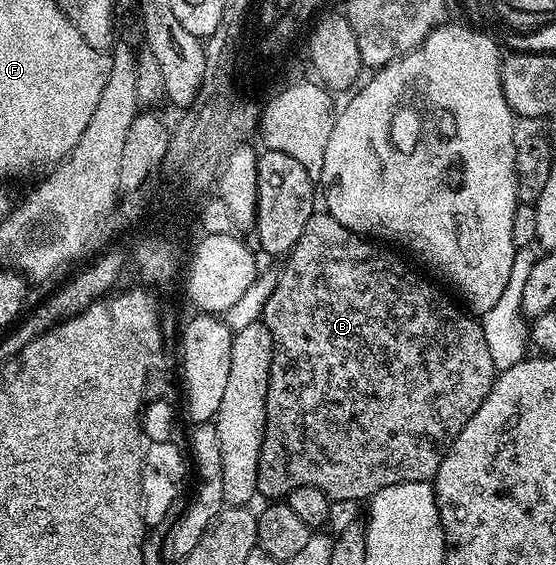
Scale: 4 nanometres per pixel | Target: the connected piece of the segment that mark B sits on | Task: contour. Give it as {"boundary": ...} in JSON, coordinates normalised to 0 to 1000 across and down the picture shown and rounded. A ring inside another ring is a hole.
{"boundary":[[[567,377],[554,398],[547,398],[540,427],[532,427],[522,450],[513,453],[509,465],[514,467],[504,473],[496,512],[489,512],[489,526],[482,526],[482,540],[475,540],[469,561],[469,570],[477,572],[489,589],[493,605],[489,653],[482,674],[478,758],[471,800],[464,811],[464,876],[478,881],[478,887],[513,885],[525,865],[547,858],[576,865],[601,887],[658,887],[698,858],[764,855],[779,850],[781,839],[791,830],[791,816],[800,809],[802,796],[813,788],[827,759],[842,752],[849,731],[863,724],[871,703],[878,703],[885,688],[892,651],[885,639],[885,625],[878,625],[878,604],[871,604],[865,570],[844,549],[826,542],[815,527],[809,531],[784,503],[772,501],[759,487],[750,487],[719,453],[707,451],[692,441],[701,442],[667,427],[660,418],[644,416],[633,405],[612,398],[604,384],[590,377]]]}

